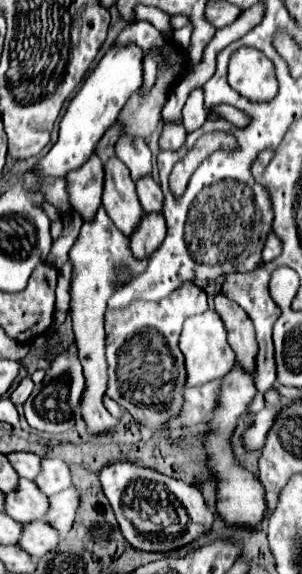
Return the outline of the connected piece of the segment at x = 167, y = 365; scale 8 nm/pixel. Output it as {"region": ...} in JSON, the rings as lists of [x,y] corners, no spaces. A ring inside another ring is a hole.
{"region":[[[188,281],[158,303],[106,311],[106,359],[110,377],[106,395],[128,409],[140,425],[164,427],[164,423],[182,409],[186,371],[178,337],[184,321],[206,309],[206,291]]]}

